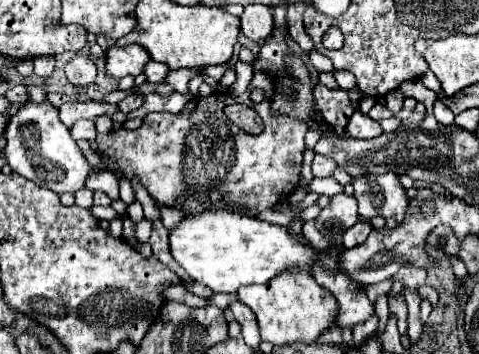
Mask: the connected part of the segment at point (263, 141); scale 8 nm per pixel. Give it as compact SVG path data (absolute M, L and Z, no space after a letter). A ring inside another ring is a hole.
M255 72L246 92L239 96L229 94L222 99L220 92L215 92L215 96L209 98L199 96L187 102L187 106L179 114L171 114L171 112L147 114L137 130L121 128L117 132L111 130L109 134L97 134L97 146L107 154L107 158L103 160L105 168L111 172L121 172L127 178L137 176L155 202L181 208L185 214L207 210L207 204L225 206L225 202L229 206L245 206L251 214L265 208L273 208L273 204L285 200L291 194L291 190L299 186L299 172L305 150L305 132L309 130L305 120L275 116L271 112L273 92L273 79L264 72ZM257 88L263 90L265 100L254 104L250 94ZM235 103L248 105L259 114L263 121L261 134L257 136L247 134L223 116L223 108Z

